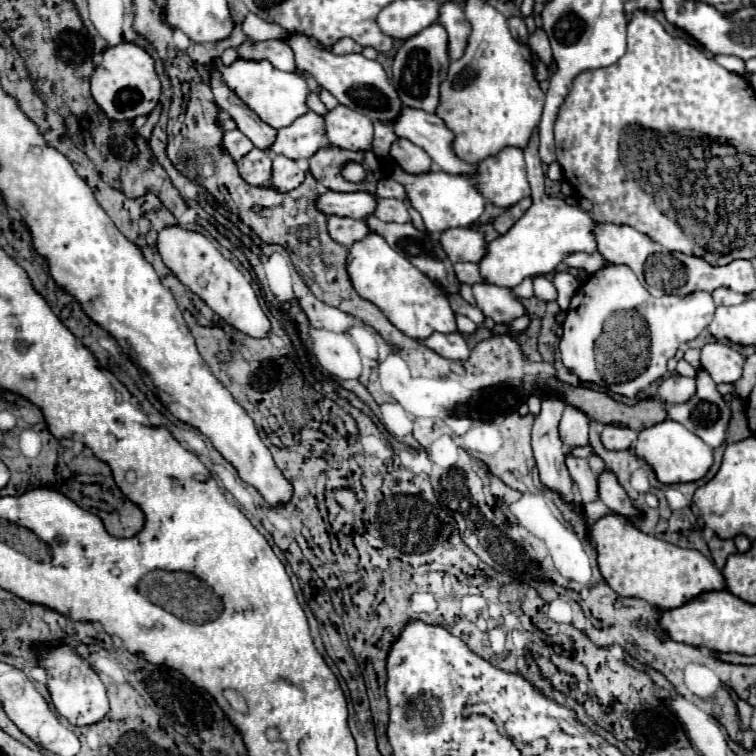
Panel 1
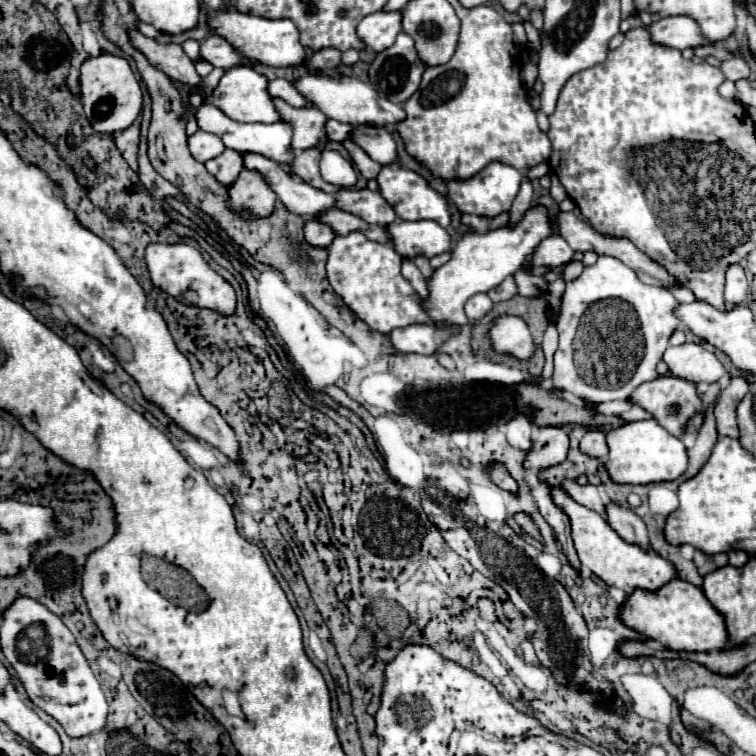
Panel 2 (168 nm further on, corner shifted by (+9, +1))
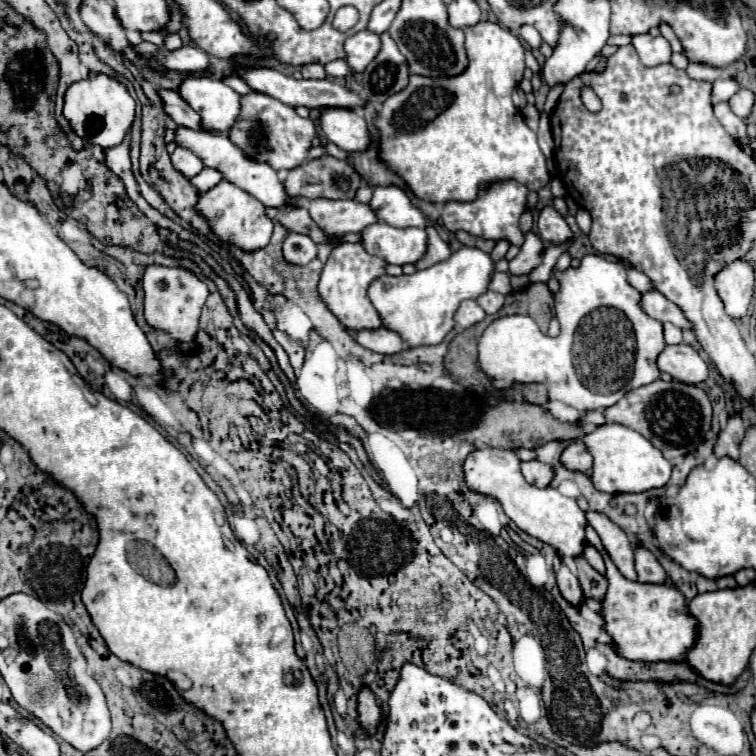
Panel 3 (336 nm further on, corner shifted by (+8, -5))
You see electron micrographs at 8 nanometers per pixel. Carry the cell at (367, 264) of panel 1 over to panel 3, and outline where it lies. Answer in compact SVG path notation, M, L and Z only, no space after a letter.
M342 242L338 244L332 252L328 262L324 264L320 282L318 282L318 292L322 296L322 300L328 304L330 312L348 328L348 330L376 330L382 326L382 318L380 314L376 314L376 308L372 306L372 302L368 302L368 286L380 278L382 274L392 274L392 276L400 276L402 268L400 266L388 266L382 258L376 258L372 254L366 252L364 244L350 244L350 242Z

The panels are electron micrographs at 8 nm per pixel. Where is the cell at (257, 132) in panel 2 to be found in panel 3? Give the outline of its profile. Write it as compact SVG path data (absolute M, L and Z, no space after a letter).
M160 90L158 94L160 94L160 98L164 102L164 110L172 122L176 122L178 126L188 126L190 130L204 130L204 126L200 126L200 114L196 114L188 106L188 102L184 102L184 98L180 98L178 92Z

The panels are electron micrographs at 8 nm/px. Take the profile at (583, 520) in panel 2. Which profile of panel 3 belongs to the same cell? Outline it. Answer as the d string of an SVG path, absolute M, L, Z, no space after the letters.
M478 446L464 462L464 476L470 490L500 500L506 516L524 532L554 546L564 558L582 558L586 540L586 516L574 498L562 496L556 488L538 488L524 480L520 474L520 460L510 450Z

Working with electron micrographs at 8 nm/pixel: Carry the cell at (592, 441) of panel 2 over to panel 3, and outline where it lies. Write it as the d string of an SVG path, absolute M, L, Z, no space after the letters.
M582 438L574 440L562 454L562 464L568 470L580 470L580 472L590 472L592 470L592 456L588 454L588 448L584 446Z

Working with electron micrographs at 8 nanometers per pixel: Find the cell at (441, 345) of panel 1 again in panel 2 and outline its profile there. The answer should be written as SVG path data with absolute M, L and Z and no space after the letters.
M413 324L405 328L395 328L387 334L393 348L399 352L415 352L415 354L435 354L439 344L433 338L433 328L427 324Z

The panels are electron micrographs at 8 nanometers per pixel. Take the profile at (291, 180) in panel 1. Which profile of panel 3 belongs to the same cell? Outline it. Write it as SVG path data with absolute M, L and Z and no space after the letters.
M228 180L220 182L212 190L204 192L196 204L196 210L208 218L214 234L220 240L230 242L242 250L248 250L248 252L260 250L270 242L274 222L266 216L266 208L256 198L252 198L248 192L240 190L236 184L232 184Z

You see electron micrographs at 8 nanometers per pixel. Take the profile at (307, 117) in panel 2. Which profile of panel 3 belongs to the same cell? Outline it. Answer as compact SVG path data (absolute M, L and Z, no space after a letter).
M252 92L242 96L240 116L228 132L228 138L238 144L250 158L266 162L274 170L290 170L308 160L308 150L316 138L316 124L310 118L300 118L294 108L284 106L280 100L268 94Z

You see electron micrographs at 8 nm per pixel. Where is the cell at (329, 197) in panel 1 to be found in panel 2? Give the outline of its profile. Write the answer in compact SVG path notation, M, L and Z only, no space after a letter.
M243 152L241 160L247 170L255 170L263 176L263 180L275 192L277 200L281 200L285 208L293 214L315 216L335 206L333 196L325 194L323 190L311 188L307 182L291 176L275 160L267 160L265 156L253 152Z

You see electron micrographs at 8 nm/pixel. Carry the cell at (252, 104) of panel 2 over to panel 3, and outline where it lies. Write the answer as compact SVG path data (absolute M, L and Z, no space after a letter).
M190 76L180 86L180 96L202 116L208 130L228 132L240 116L240 94L222 80Z

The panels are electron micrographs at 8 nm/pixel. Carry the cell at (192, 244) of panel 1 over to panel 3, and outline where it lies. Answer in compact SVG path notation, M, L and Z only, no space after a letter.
M150 264L144 272L144 316L148 324L172 336L180 349L188 354L198 354L195 336L202 306L208 298L208 286L188 268L172 268Z

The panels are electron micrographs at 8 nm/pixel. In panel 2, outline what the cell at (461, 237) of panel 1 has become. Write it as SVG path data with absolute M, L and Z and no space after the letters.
M433 220L391 222L387 224L387 232L391 236L395 252L403 258L433 258L451 248L451 238L447 230L435 224Z

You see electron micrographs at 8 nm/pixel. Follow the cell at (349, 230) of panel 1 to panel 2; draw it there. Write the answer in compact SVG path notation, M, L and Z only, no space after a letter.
M317 220L305 222L303 236L305 236L305 242L313 248L327 248L331 244L331 240L335 238L331 228L327 228L327 224L321 224Z

